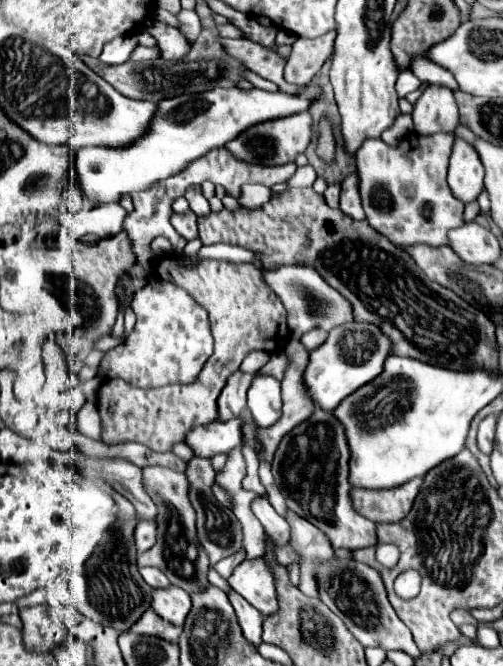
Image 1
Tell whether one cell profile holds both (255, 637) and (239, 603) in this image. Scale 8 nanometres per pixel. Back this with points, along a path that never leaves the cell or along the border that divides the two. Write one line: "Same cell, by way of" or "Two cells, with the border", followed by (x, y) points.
Same cell, by way of (240, 611)

